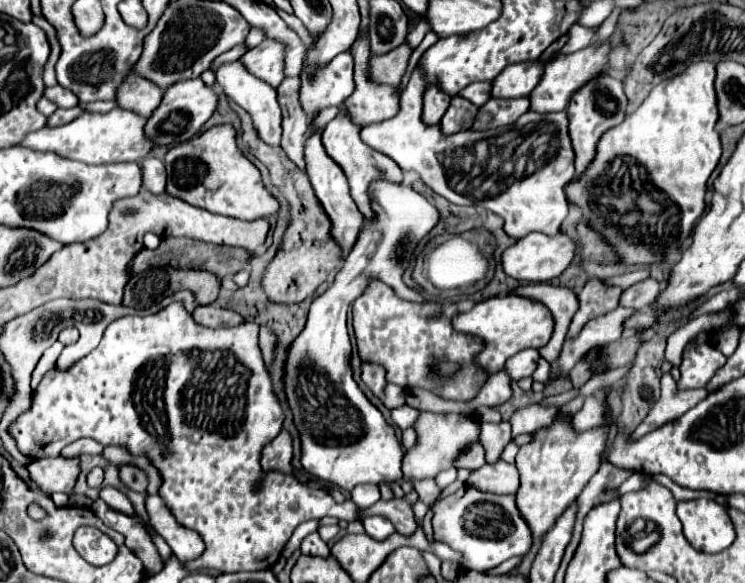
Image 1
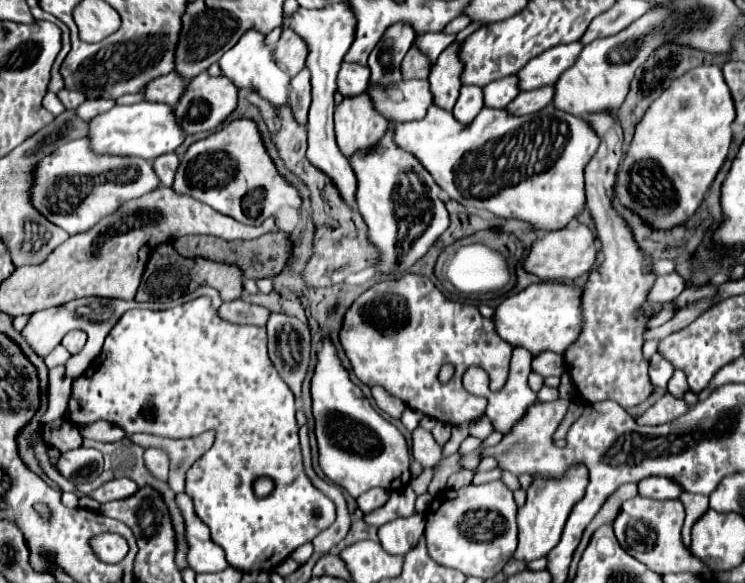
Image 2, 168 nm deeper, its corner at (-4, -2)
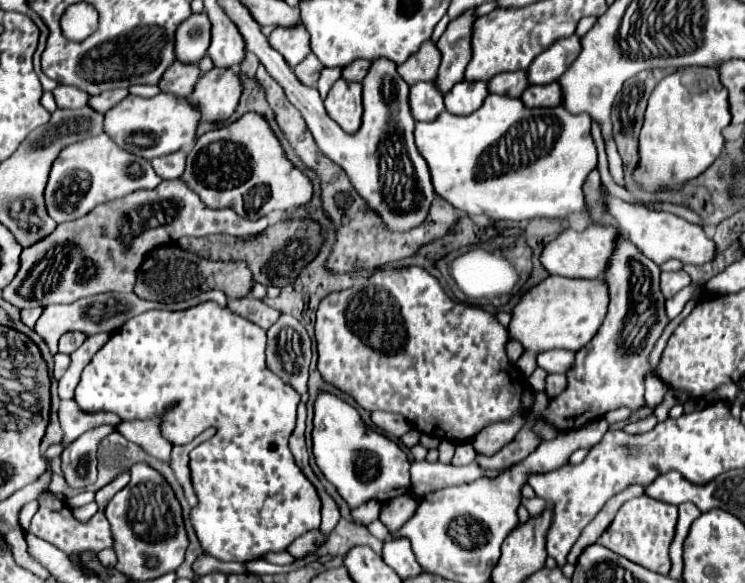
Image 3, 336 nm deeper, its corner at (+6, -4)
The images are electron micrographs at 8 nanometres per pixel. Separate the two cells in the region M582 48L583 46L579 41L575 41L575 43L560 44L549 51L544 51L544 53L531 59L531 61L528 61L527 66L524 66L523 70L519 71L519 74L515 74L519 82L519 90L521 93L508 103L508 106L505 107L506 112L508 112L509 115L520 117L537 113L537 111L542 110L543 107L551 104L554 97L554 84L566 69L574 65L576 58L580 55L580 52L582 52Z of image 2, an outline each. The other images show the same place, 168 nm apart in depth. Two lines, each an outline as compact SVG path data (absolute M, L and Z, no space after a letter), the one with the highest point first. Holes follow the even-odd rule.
M579 41L560 44L531 59L527 66L519 71L519 74L515 74L519 82L519 90L527 92L541 89L541 87L554 86L560 75L574 65L582 48Z
M553 86L541 87L541 89L533 89L532 91L521 92L514 100L505 107L509 115L520 117L537 113L553 100Z

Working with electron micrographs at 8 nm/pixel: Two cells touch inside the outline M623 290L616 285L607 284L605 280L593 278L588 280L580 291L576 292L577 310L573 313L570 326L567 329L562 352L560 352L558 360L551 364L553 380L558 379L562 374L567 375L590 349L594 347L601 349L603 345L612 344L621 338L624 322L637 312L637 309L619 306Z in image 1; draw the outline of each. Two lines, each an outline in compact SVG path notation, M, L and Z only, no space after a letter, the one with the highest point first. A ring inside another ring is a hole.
M593 278L576 292L577 310L573 313L565 340L571 340L580 333L591 319L613 311L619 306L623 288L609 285L605 280Z
M618 306L605 315L591 319L577 337L564 340L558 360L551 364L552 379L558 379L562 374L567 375L590 349L601 349L603 345L618 341L623 333L624 322L636 312L637 309Z

